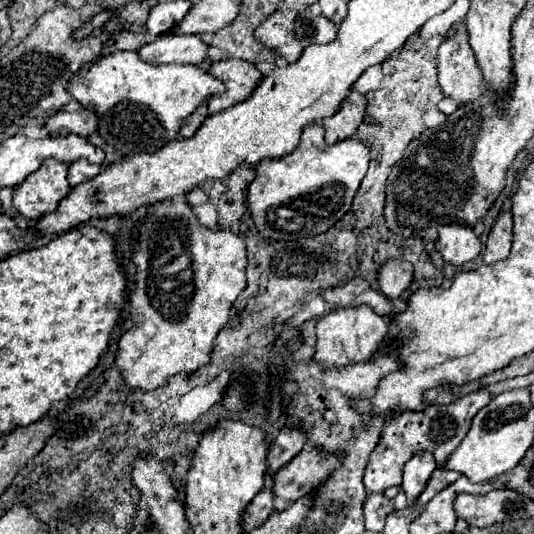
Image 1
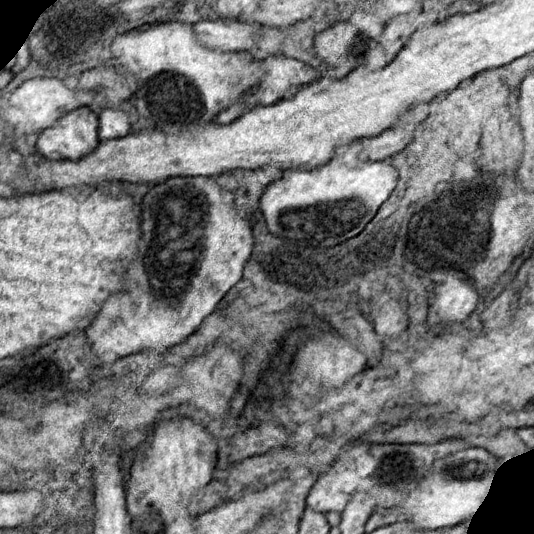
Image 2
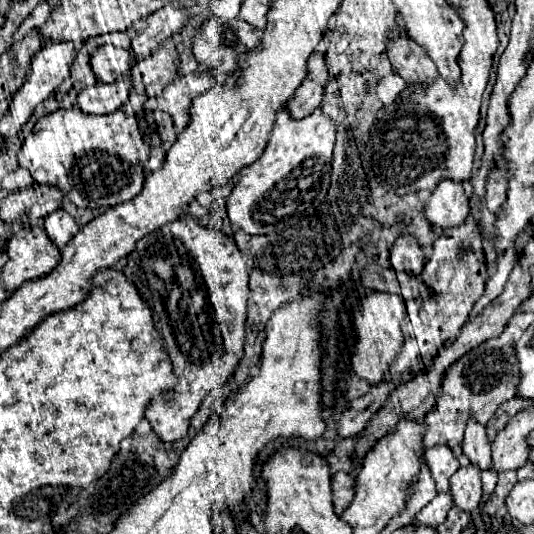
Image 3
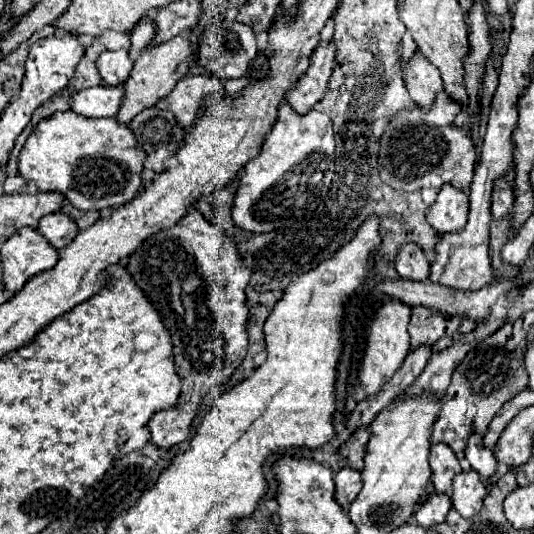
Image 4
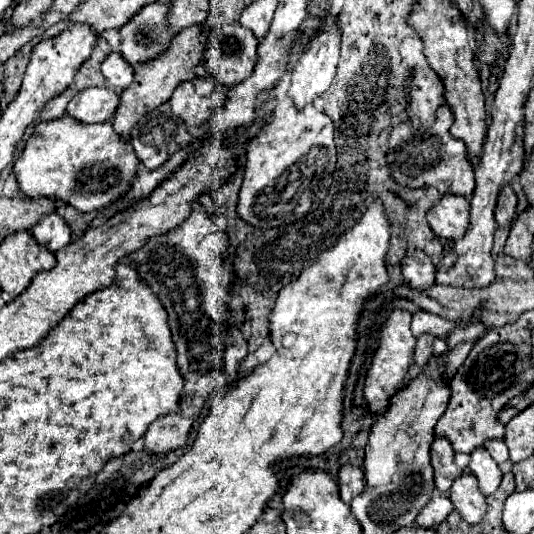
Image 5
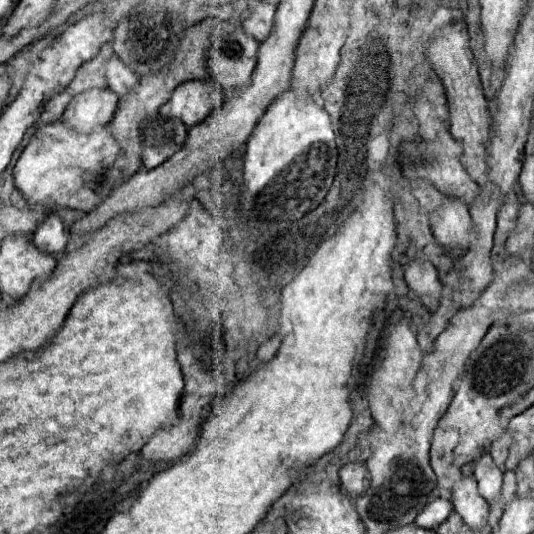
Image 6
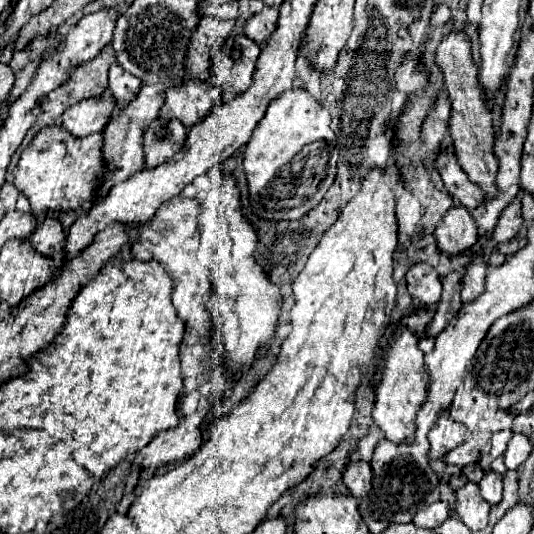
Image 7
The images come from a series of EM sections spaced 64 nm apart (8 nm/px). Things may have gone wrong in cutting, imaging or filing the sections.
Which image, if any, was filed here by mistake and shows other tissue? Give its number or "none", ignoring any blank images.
none

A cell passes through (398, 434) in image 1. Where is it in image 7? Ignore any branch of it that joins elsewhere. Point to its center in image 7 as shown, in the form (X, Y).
(514, 359)

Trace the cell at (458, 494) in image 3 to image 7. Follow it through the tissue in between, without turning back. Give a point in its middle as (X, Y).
(475, 511)

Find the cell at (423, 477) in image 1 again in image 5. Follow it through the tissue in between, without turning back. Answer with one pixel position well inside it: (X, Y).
(490, 476)

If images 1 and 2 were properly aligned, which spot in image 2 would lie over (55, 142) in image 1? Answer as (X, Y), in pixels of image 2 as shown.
(94, 93)

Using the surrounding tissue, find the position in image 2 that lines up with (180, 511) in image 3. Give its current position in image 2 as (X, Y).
(65, 430)

